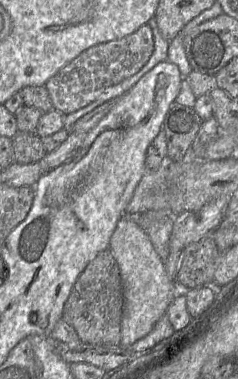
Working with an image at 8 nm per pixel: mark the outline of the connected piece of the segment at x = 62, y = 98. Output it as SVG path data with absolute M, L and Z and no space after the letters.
M148 24L126 37L88 48L45 83L53 109L67 115L89 105L108 88L139 72L153 50L154 40Z

